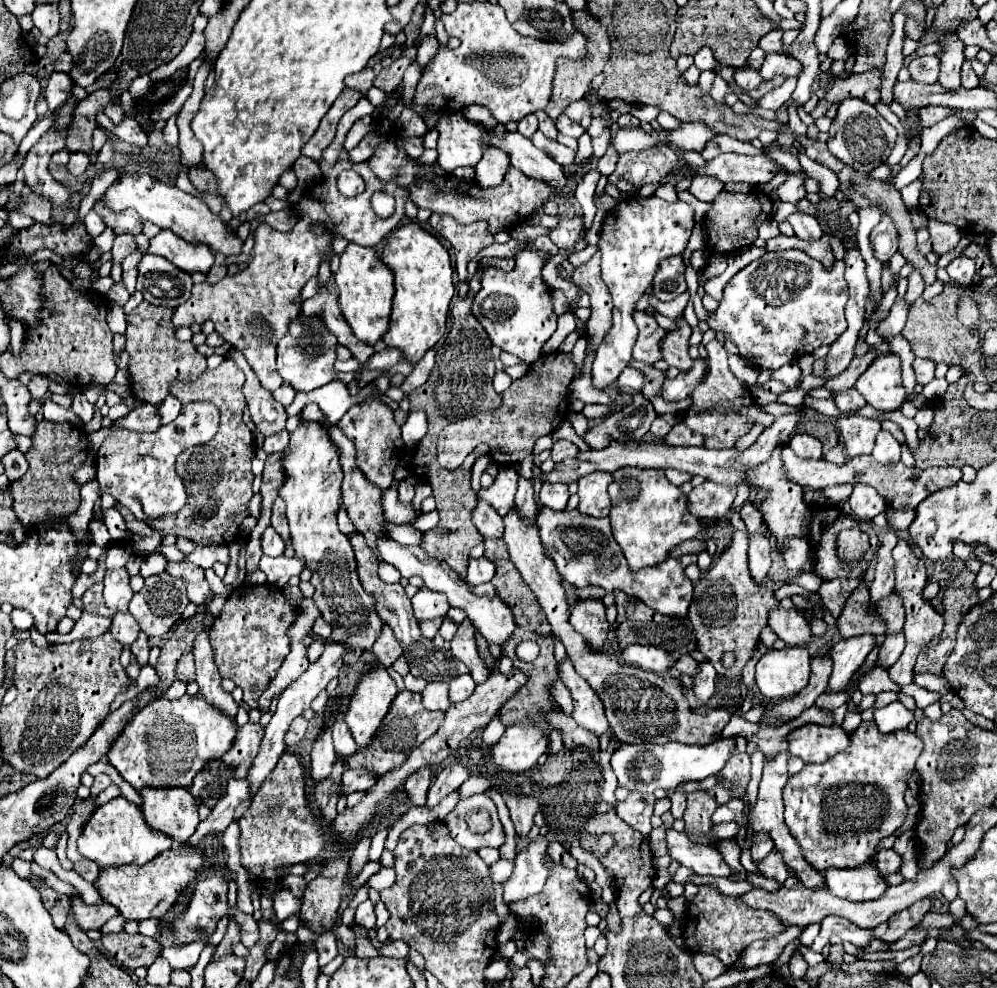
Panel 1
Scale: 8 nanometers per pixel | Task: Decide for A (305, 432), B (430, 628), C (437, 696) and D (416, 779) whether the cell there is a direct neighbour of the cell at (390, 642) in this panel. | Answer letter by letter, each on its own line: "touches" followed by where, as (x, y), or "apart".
A: touches (377, 637)
B: apart
C: apart
D: apart

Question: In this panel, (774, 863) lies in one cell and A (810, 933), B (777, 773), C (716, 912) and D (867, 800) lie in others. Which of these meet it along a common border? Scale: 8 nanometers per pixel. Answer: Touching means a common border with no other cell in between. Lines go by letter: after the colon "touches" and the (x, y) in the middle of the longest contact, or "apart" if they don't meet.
A: apart
B: touches (783, 859)
C: apart
D: apart

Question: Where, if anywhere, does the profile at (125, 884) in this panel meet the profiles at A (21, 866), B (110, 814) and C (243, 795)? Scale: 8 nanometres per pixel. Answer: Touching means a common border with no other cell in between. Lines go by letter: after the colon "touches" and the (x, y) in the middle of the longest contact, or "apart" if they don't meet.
A: apart
B: touches (138, 864)
C: touches (190, 847)

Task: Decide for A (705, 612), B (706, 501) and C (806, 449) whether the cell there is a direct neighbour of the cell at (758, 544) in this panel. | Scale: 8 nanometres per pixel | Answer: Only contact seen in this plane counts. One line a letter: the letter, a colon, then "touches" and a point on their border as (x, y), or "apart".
A: touches (748, 565)
B: apart
C: apart

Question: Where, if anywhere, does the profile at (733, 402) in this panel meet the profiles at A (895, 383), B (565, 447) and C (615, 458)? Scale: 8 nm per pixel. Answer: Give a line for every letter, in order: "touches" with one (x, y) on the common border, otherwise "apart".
A: apart
B: apart
C: touches (718, 448)

